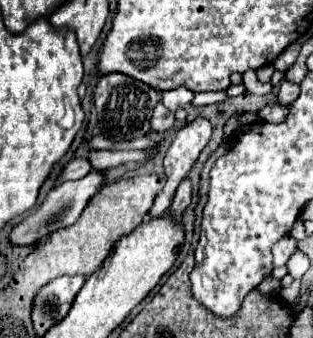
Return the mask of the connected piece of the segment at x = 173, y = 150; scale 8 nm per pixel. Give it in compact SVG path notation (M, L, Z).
M196 118L194 122L188 122L186 126L182 126L176 132L172 146L168 148L168 152L164 156L166 186L156 196L154 206L148 212L150 218L158 218L166 212L166 208L170 206L170 202L174 198L178 184L186 178L186 174L194 166L198 154L208 144L210 132L212 132L212 128L210 128L210 122L206 118Z

